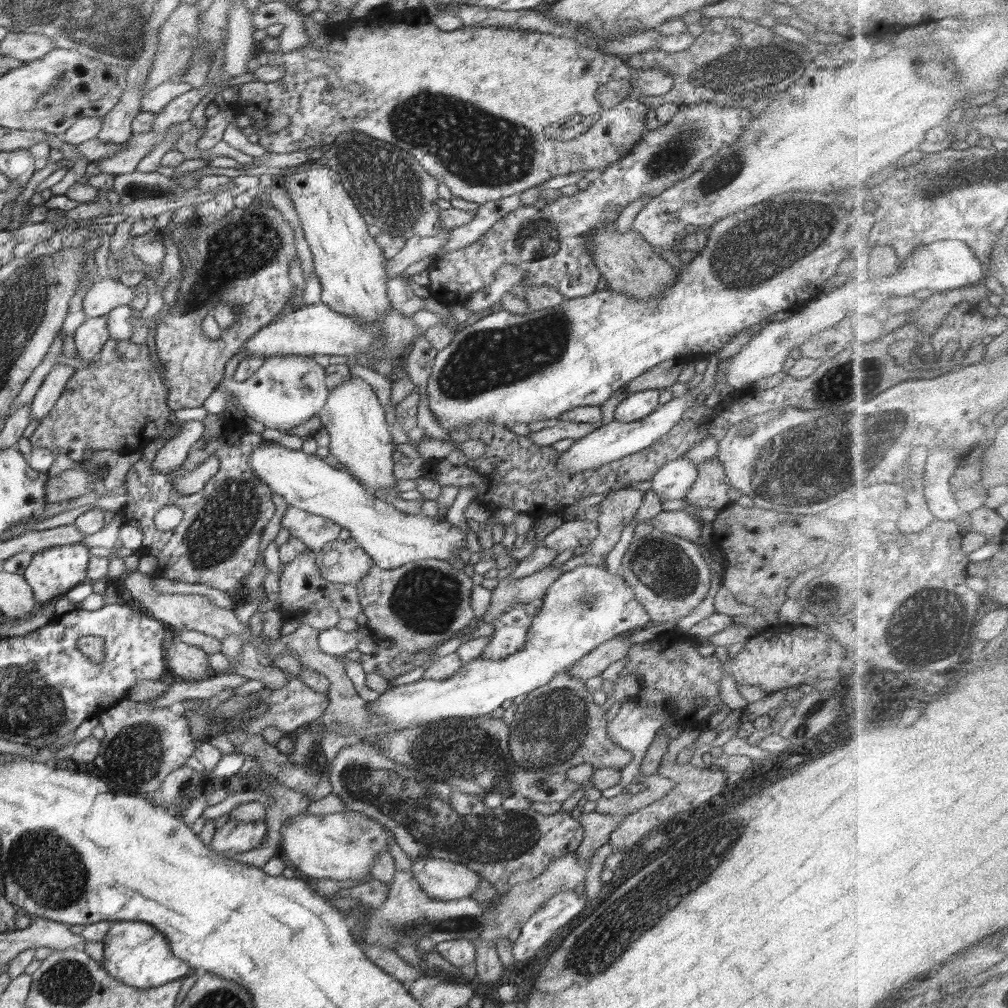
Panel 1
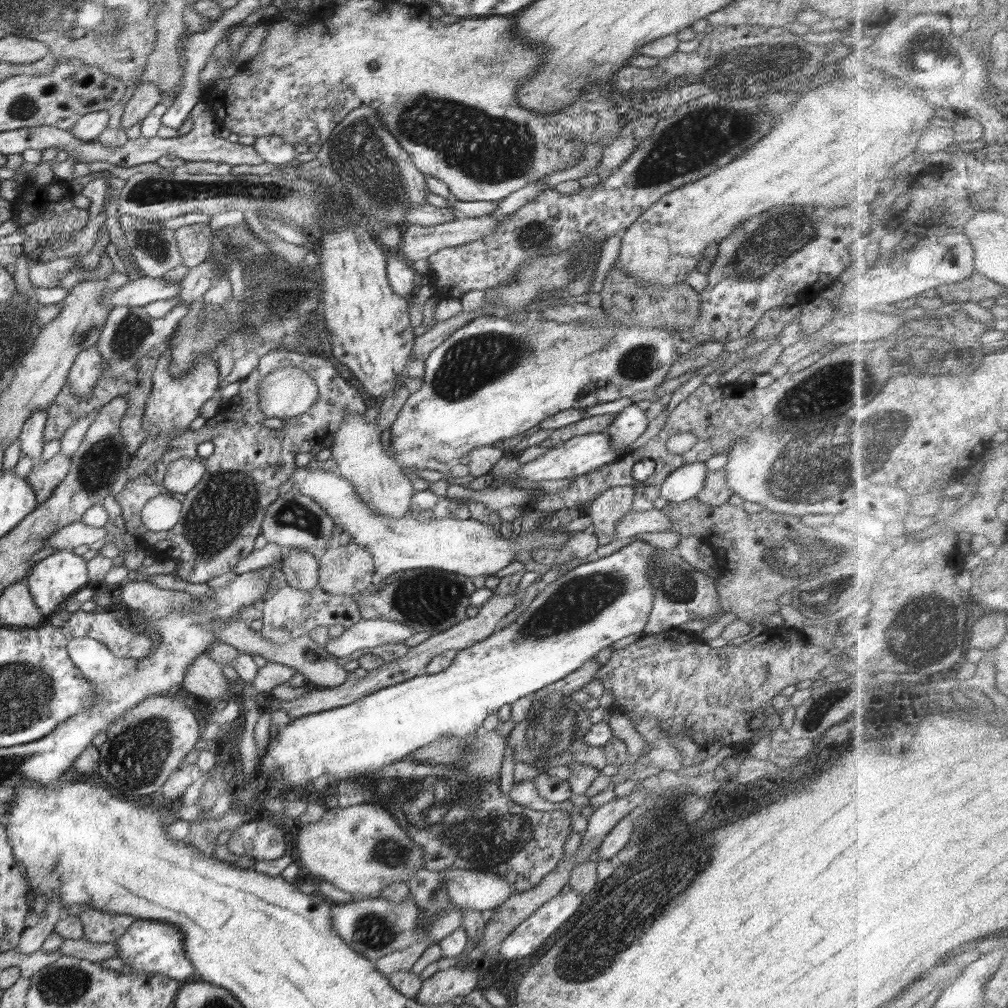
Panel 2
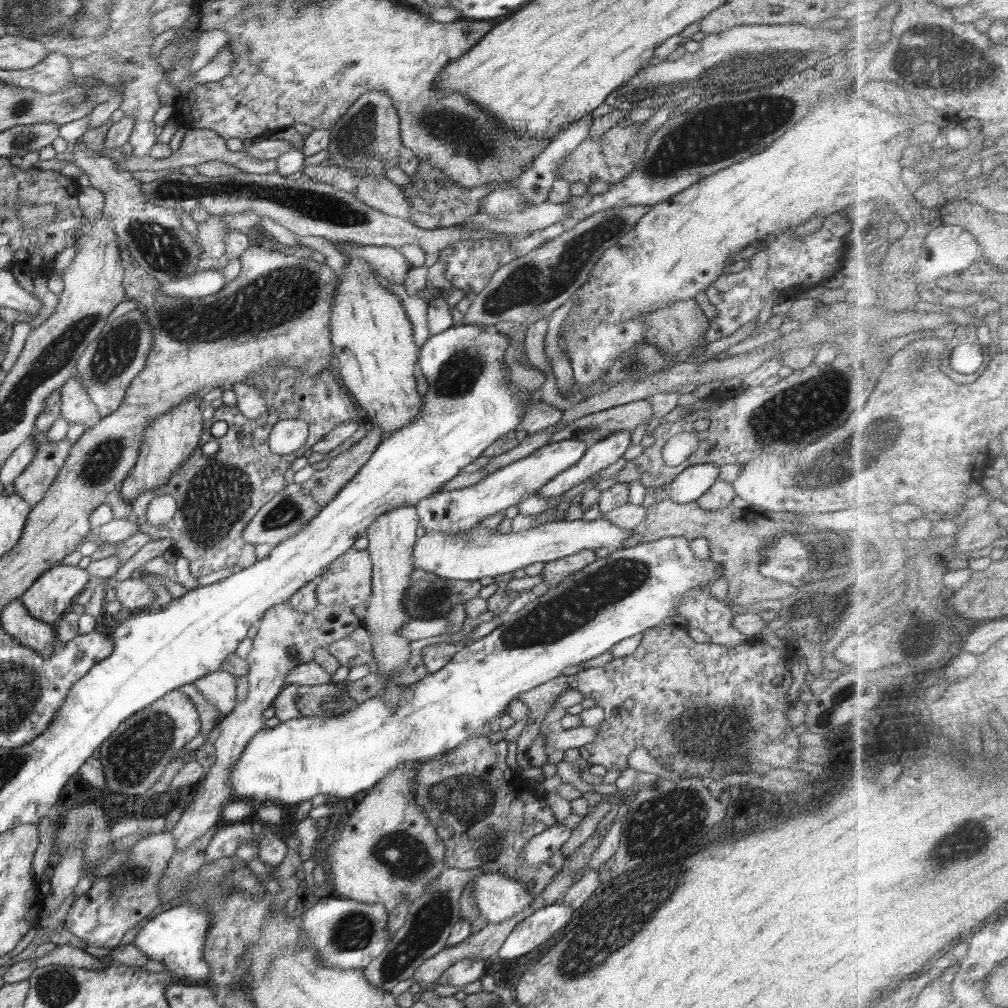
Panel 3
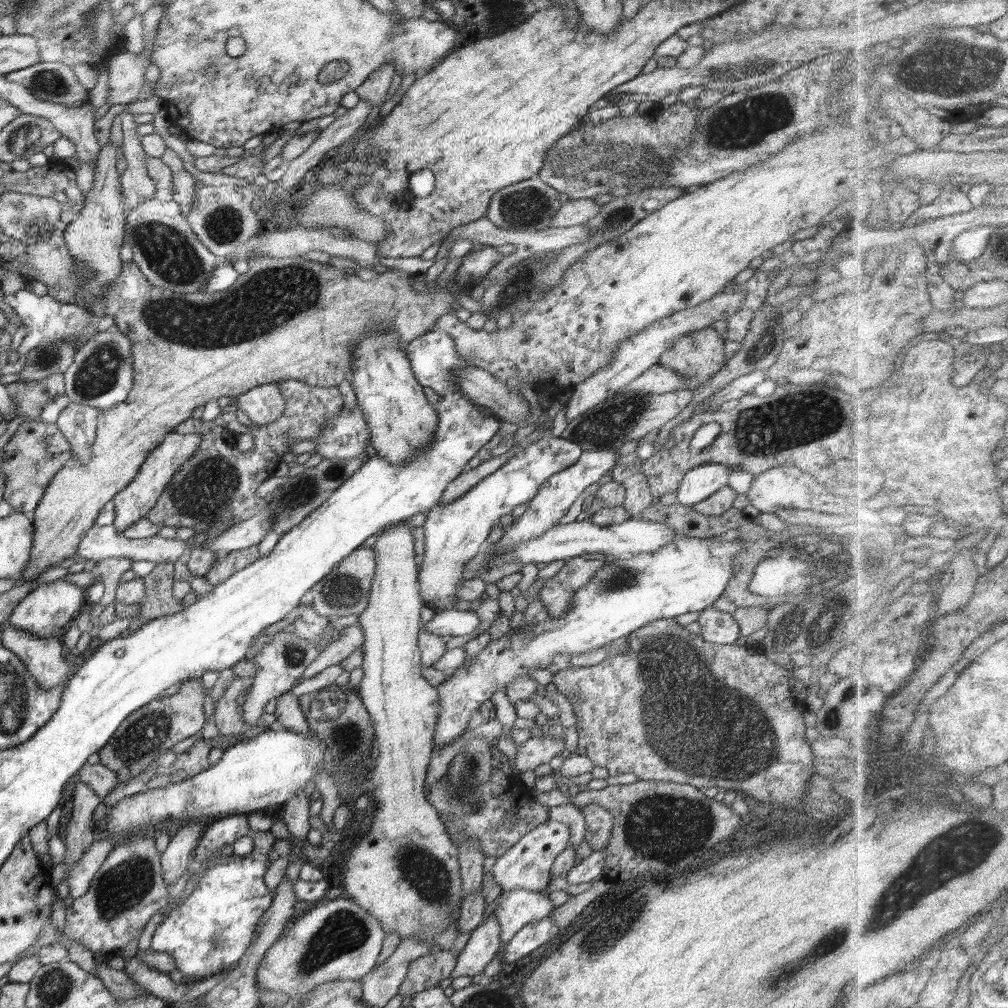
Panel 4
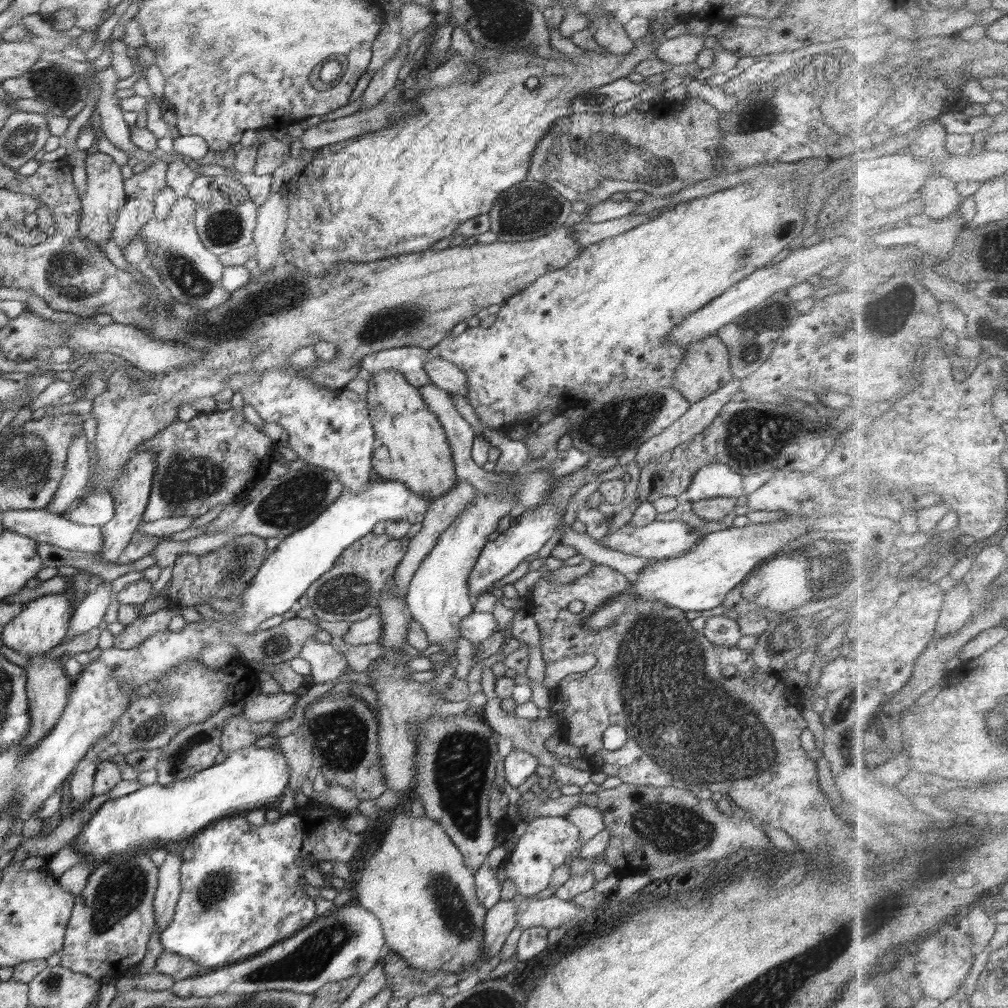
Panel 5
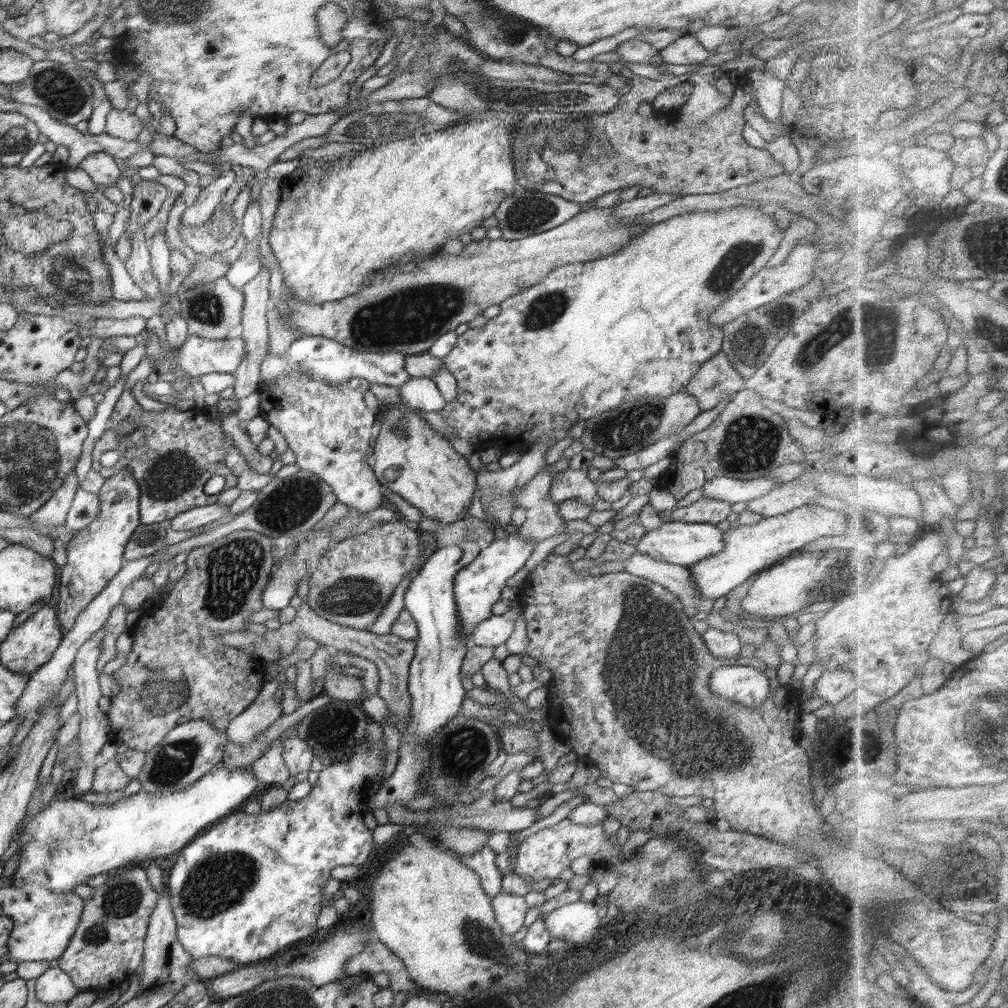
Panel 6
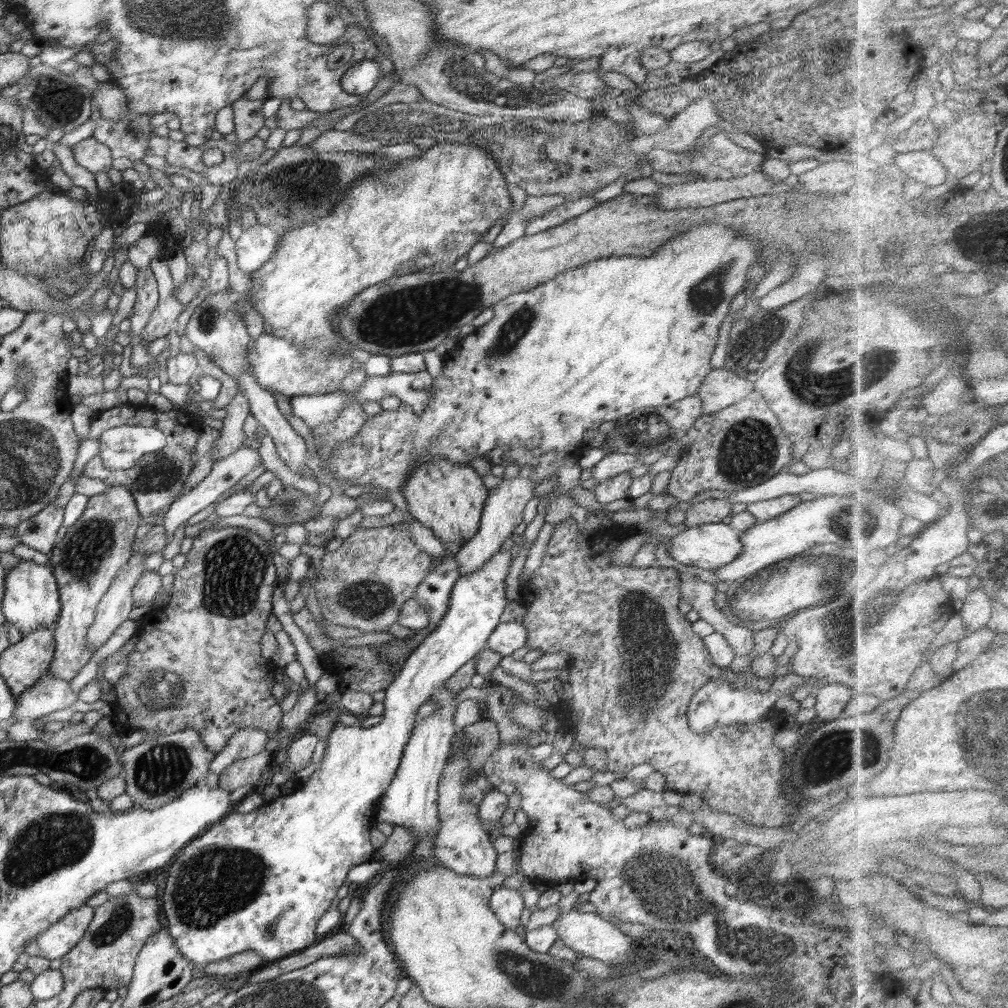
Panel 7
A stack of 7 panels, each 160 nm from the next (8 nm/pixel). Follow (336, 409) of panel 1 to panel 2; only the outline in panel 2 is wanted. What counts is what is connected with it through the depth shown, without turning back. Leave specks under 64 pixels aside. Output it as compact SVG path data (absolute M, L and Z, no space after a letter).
M364 412L347 414L341 427L332 436L331 457L338 464L337 472L351 482L354 491L362 497L364 505L368 505L368 509L374 512L374 515L402 519L411 513L410 501L415 494L412 480L401 472L392 452L384 449L380 439L382 432L377 429L376 420L366 423Z

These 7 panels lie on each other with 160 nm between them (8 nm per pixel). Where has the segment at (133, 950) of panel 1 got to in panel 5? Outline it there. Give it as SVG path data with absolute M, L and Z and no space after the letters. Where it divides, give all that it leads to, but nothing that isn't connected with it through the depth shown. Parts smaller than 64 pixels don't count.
M324 804L317 808L307 805L281 816L276 822L266 821L260 826L250 824L246 815L240 814L215 821L191 837L193 856L181 862L181 891L174 918L160 933L163 949L199 962L209 970L218 970L250 959L306 928L318 916L315 901L300 884L307 867L300 861L350 862L366 838L364 833L348 830L344 818L328 818L330 812L336 812L336 808Z

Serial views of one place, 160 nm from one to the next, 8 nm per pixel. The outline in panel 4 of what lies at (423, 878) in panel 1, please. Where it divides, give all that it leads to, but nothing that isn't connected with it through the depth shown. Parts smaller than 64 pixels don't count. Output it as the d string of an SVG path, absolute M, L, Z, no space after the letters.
M503 890L497 898L499 900L497 908L493 912L498 919L501 926L501 941L506 944L511 941L511 938L519 931L522 930L527 924L538 922L553 913L554 903L550 897L540 892L532 892L530 890Z

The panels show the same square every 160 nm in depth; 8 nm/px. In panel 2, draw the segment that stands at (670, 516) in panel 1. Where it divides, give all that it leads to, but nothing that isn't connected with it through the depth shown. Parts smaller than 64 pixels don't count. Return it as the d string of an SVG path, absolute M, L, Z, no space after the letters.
M648 510L648 512L628 512L616 522L616 535L619 539L628 539L642 533L672 532L672 521L662 513L662 510Z

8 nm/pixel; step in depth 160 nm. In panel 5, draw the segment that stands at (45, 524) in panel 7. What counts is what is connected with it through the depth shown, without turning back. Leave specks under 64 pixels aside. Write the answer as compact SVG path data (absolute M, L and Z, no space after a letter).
M75 434L72 444L67 452L65 473L60 479L60 486L54 494L54 498L46 509L53 514L66 516L72 506L80 501L88 491L89 476L91 474L90 444L87 438L81 434Z

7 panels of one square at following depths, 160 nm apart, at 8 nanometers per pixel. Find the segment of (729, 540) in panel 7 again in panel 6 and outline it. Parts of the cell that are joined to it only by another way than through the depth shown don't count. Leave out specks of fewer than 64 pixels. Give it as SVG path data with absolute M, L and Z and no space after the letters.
M667 522L660 529L654 529L641 538L636 546L637 552L669 564L690 567L706 558L714 557L722 552L725 542L723 531L716 525L706 523Z

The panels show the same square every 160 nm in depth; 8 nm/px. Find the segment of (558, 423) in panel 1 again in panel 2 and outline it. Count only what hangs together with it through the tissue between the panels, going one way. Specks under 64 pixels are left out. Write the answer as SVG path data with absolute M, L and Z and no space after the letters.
M608 413L607 415L596 415L582 418L577 423L563 426L561 429L553 430L550 436L542 441L539 446L552 447L563 441L570 440L575 436L584 434L598 434L605 432L605 428L619 415L619 413Z

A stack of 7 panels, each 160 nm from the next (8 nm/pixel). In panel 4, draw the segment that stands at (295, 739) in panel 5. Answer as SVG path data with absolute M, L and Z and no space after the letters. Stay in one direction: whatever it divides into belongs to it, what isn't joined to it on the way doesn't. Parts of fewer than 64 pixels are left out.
M298 789L296 794L284 803L284 817L281 820L287 824L292 836L304 840L311 829L308 823L310 816L309 797L304 789Z

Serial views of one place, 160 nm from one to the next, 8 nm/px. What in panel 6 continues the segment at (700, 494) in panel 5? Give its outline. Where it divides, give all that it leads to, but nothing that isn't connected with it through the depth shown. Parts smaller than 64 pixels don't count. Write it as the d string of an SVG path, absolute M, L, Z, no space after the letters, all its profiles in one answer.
M770 475L752 480L717 476L705 482L701 489L706 498L728 502L730 505L738 502L747 504L750 500L758 499L770 493L781 483L784 482L775 481Z

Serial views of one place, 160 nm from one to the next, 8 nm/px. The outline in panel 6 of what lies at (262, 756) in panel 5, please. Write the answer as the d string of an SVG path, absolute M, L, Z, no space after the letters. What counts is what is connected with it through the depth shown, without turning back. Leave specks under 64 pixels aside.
M251 766L231 768L230 771L222 767L214 769L186 788L163 792L156 796L141 790L132 796L122 797L111 805L94 805L80 799L56 796L44 810L34 814L24 823L24 830L20 835L20 856L16 862L11 885L24 886L36 883L49 888L52 892L74 891L81 882L87 883L88 879L96 874L116 872L121 866L158 861L158 858L174 854L184 848L212 824L242 810L242 806L254 798L252 794L257 786L258 779Z

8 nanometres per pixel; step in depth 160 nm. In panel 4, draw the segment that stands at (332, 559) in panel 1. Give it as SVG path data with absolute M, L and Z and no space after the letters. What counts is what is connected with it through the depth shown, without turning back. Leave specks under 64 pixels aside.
M361 547L354 550L336 566L333 572L330 572L310 589L314 612L329 619L350 616L350 614L360 616L366 610L375 573L376 554L374 554L373 548Z

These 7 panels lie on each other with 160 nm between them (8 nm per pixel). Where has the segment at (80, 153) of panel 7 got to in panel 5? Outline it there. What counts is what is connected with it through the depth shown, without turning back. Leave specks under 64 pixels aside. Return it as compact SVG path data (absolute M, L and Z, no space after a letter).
M96 152L85 159L87 174L87 191L81 196L81 219L79 231L82 240L92 241L96 246L104 248L110 240L112 229L108 215L119 211L125 204L127 196L123 187L125 179L122 177L121 167L114 162L112 156Z

